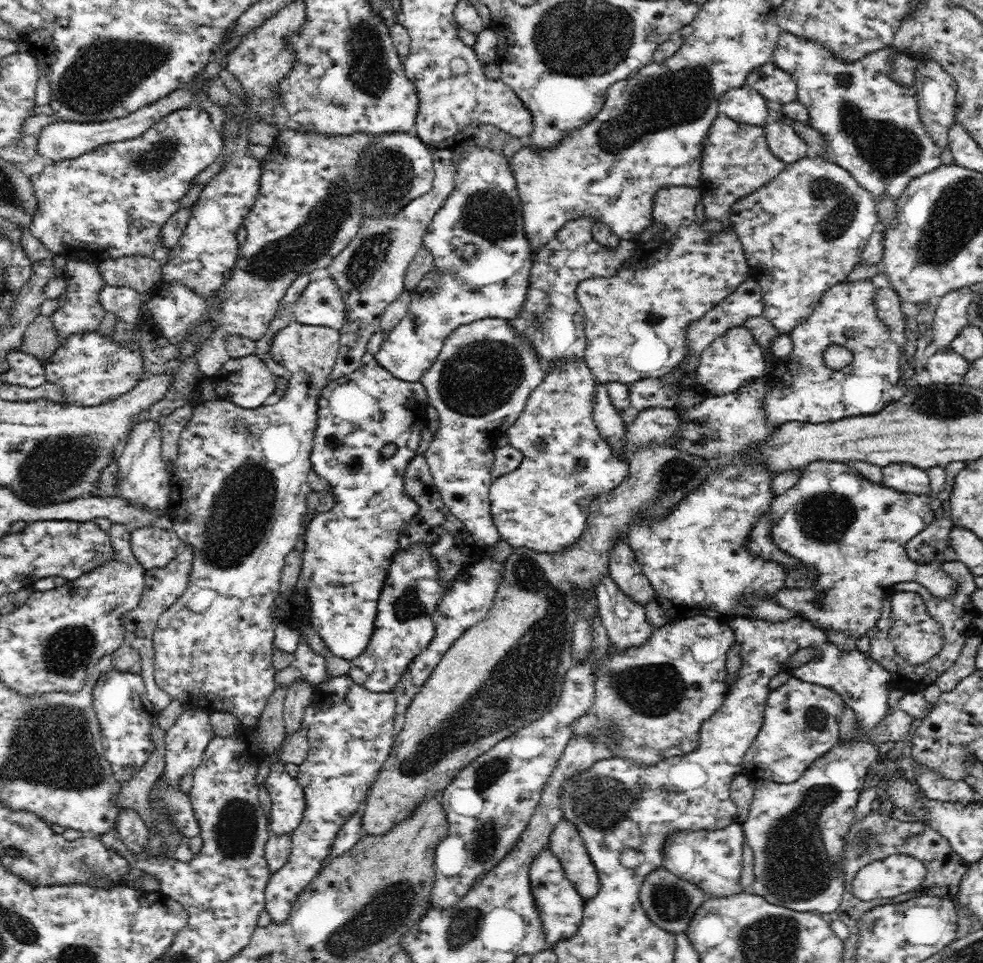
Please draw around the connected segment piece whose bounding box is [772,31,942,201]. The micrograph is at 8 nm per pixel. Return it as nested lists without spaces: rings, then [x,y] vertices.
[[[782,31],[772,60],[782,70],[792,75],[797,83],[797,100],[808,109],[808,117],[810,117],[808,125],[816,129],[816,131],[820,131],[822,137],[824,137],[824,154],[820,154],[820,157],[824,157],[824,159],[828,159],[830,162],[845,168],[858,181],[858,184],[860,184],[862,188],[872,193],[873,198],[878,198],[878,196],[890,196],[894,201],[904,192],[904,188],[906,188],[907,184],[914,176],[932,172],[941,165],[940,154],[942,152],[942,149],[938,148],[938,145],[932,140],[932,137],[921,121],[921,116],[917,109],[917,88],[915,86],[902,86],[894,81],[894,78],[891,76],[891,58],[897,52],[898,50],[894,46],[880,48],[880,50],[870,52],[869,55],[862,57],[860,60],[849,62],[838,58],[833,52],[830,52],[825,46],[822,46],[814,40],[806,40],[801,36],[794,36],[794,34],[790,32]]]

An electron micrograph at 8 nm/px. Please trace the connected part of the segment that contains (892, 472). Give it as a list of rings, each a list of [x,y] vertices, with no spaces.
[[[896,462],[882,467],[883,479],[880,484],[895,488],[898,492],[909,492],[925,496],[931,492],[926,469],[916,468],[912,464]]]

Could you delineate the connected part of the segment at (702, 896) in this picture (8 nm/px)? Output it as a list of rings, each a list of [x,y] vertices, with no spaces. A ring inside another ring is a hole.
[[[664,866],[654,870],[654,872],[650,872],[646,876],[641,886],[639,898],[649,919],[660,928],[673,934],[676,932],[686,932],[686,928],[689,927],[696,910],[707,899],[706,893],[700,887],[696,886],[693,882],[672,874]]]

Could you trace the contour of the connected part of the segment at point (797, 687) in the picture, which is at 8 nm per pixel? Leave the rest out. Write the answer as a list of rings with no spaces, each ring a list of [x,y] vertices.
[[[791,676],[785,684],[769,694],[762,726],[744,756],[742,774],[754,782],[766,780],[778,784],[794,783],[814,764],[814,760],[826,755],[826,752],[839,743],[839,722],[845,708],[843,698],[831,688]]]

